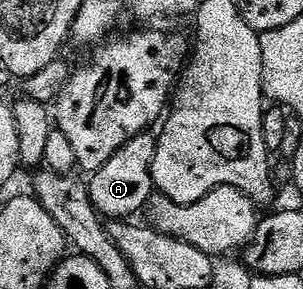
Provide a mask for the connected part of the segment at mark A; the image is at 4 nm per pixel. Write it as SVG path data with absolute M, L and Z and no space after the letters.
M151 133L133 137L121 150L113 153L113 157L109 157L101 170L90 176L91 200L100 216L111 221L127 221L135 217L147 202L147 206L152 202L155 182L151 176L151 166L156 142L156 136L151 136Z

